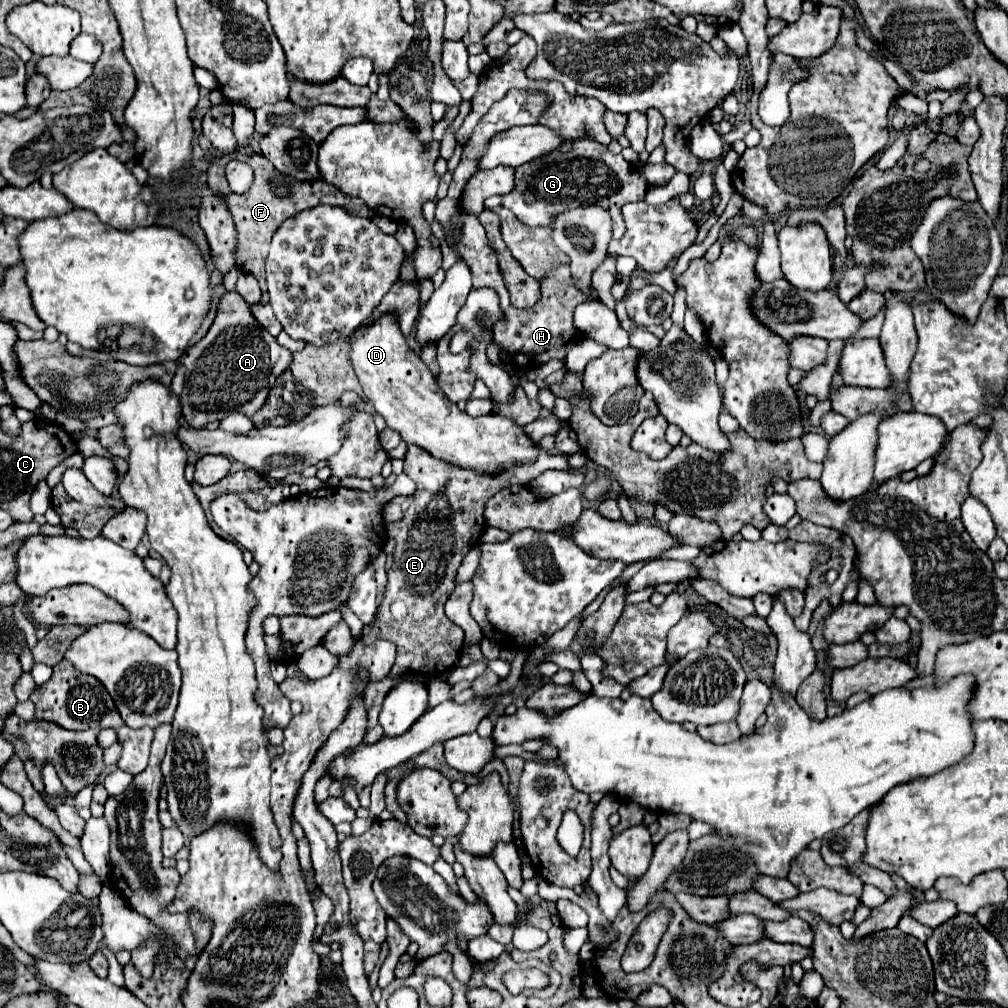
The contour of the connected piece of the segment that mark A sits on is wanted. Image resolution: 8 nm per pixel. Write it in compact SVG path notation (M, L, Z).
M226 292L220 298L218 312L216 312L214 324L210 326L208 334L200 342L196 342L180 358L180 362L186 366L186 382L184 382L184 392L182 392L184 418L186 418L188 426L204 428L208 422L222 420L232 410L240 410L246 416L252 416L254 412L258 412L264 406L276 378L290 368L292 352L286 350L284 346L280 346L278 340L264 326L260 326L256 322L256 318L250 312L250 306L242 300L242 296L238 292Z

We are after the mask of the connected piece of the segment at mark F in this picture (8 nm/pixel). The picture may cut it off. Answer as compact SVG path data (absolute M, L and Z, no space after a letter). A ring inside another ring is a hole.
M234 150L234 152L230 152L228 156L222 156L222 154L212 154L210 158L212 158L212 160L210 160L210 168L208 168L208 188L212 188L214 192L222 194L222 198L226 200L226 206L228 206L228 210L230 210L230 214L232 214L232 220L234 220L236 232L238 232L236 252L234 252L234 258L236 258L236 268L240 268L242 272L252 274L252 276L260 282L262 292L266 292L264 262L266 262L266 256L268 256L270 240L272 240L274 232L278 230L278 226L280 226L286 218L290 218L290 216L294 216L294 214L298 214L298 212L306 210L306 208L314 208L314 206L318 206L318 204L330 204L330 206L348 208L348 210L352 210L356 216L364 216L364 218L372 218L372 216L374 216L374 212L372 212L372 210L370 210L364 202L360 202L360 200L356 200L356 198L350 198L350 196L344 196L340 190L332 188L332 186L330 186L328 182L324 182L324 180L312 180L312 184L300 184L300 182L296 182L296 180L288 180L288 194L286 194L286 196L278 196L278 194L276 194L276 190L274 190L274 184L276 184L276 182L284 182L284 174L276 172L276 168L272 166L272 162L270 162L270 160L266 160L264 156L260 156L260 154L252 152L252 150L250 150L250 152L246 152L246 150ZM230 160L248 162L248 164L252 166L252 170L254 170L254 184L252 184L252 188L250 188L246 194L234 194L234 192L230 192L230 186L228 186L226 176L224 176L224 168L226 168L226 164L228 164Z

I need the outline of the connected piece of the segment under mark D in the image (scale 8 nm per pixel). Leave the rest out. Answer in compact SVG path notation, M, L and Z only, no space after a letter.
M384 316L376 326L370 326L364 336L352 340L352 366L362 384L364 396L374 404L374 410L386 420L386 426L396 430L406 444L416 444L432 456L450 464L474 468L476 472L498 472L516 462L532 462L538 456L536 446L522 428L498 414L472 418L458 410L444 392L440 392L428 366L410 352L406 338L392 316Z

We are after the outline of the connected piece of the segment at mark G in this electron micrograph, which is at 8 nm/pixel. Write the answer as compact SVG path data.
M586 136L586 144L582 140L570 140L554 152L522 164L522 190L512 190L506 196L488 198L486 206L506 206L528 226L550 226L558 214L570 208L586 204L602 206L612 216L614 238L620 238L626 232L622 206L628 202L644 200L646 190L648 182L632 164L628 164L620 154L608 152L604 144Z

